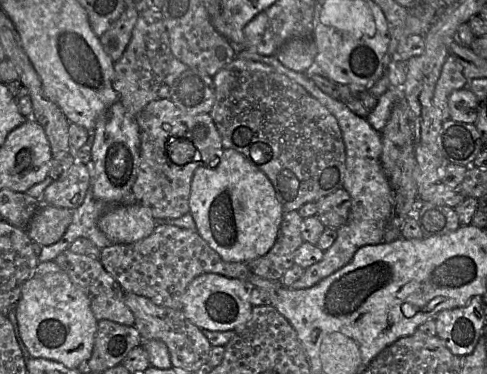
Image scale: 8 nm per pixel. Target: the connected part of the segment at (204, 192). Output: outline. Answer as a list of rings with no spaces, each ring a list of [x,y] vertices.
[[[233,149],[215,151],[217,157],[208,166],[195,169],[191,181],[189,213],[197,233],[226,262],[249,262],[265,255],[274,245],[283,217],[281,204],[268,177]]]

